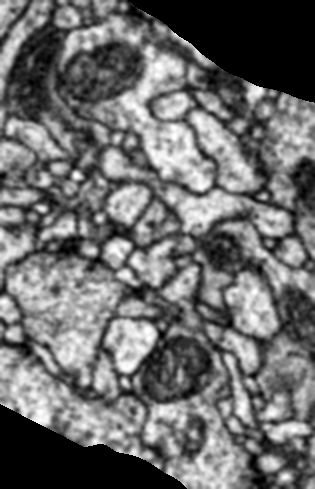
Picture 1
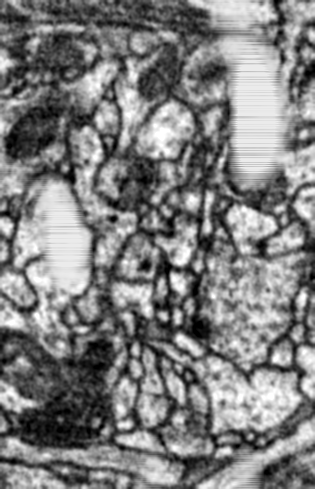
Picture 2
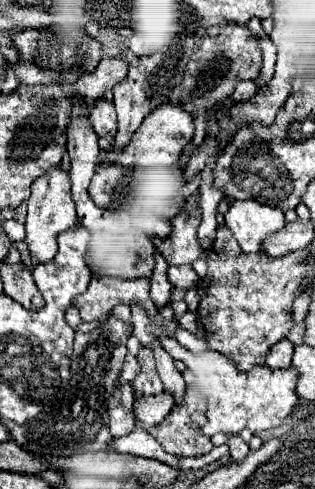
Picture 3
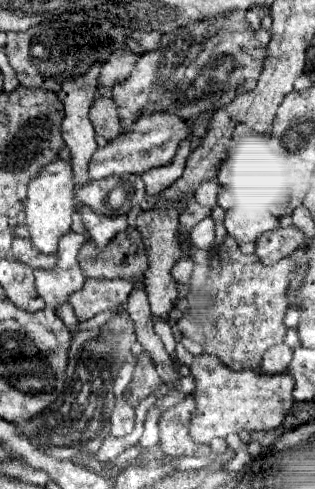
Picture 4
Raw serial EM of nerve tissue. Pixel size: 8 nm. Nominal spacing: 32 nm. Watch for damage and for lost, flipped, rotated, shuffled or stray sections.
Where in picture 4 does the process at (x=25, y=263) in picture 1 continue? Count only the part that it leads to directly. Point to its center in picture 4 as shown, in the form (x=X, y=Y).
(x=243, y=307)

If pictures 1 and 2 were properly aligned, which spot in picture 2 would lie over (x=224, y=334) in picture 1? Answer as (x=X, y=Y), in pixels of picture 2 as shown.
(x=206, y=143)

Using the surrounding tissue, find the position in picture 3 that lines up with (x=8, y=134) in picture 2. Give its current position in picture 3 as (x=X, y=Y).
(x=11, y=134)

